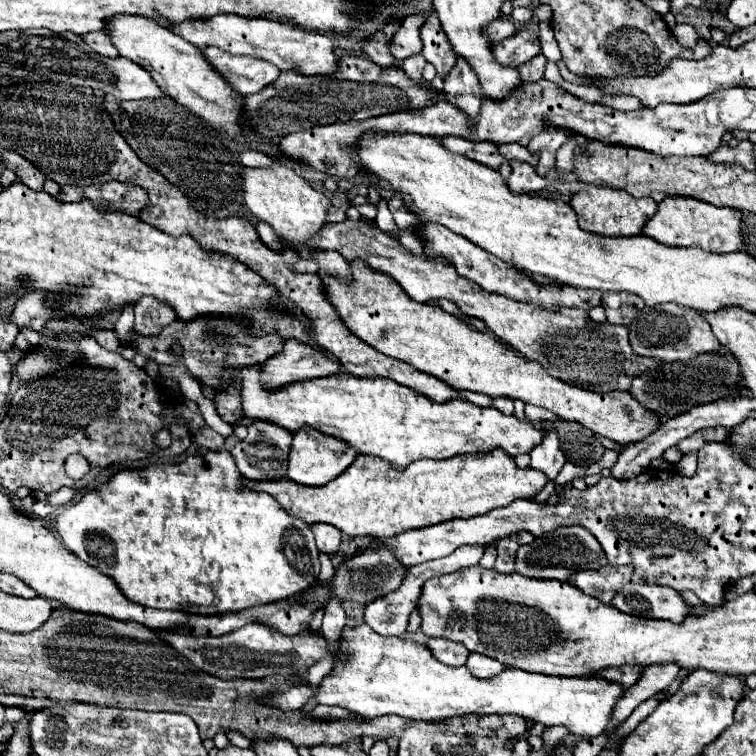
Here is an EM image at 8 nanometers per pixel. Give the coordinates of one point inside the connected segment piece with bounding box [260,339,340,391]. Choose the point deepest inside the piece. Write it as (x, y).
(297, 362)

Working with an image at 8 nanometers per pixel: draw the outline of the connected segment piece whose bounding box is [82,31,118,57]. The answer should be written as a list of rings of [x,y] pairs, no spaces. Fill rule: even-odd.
[[[104,31],[88,33],[88,35],[84,35],[82,39],[84,39],[96,53],[100,53],[100,55],[106,55],[106,57],[116,57],[116,55],[118,55],[116,47],[112,45],[110,37],[108,37]]]

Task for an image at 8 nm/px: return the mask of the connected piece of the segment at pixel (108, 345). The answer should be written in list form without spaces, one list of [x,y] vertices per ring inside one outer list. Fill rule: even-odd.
[[[100,329],[100,331],[92,331],[92,335],[94,335],[94,339],[96,339],[104,349],[108,349],[108,351],[118,351],[120,343],[118,343],[118,339],[116,339],[116,335],[114,335],[112,331]]]

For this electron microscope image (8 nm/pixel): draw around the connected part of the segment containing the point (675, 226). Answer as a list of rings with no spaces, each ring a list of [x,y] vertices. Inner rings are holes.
[[[668,197],[658,205],[658,213],[644,225],[644,235],[670,247],[702,247],[712,253],[746,251],[742,235],[742,213],[730,207],[714,207],[692,197]]]

